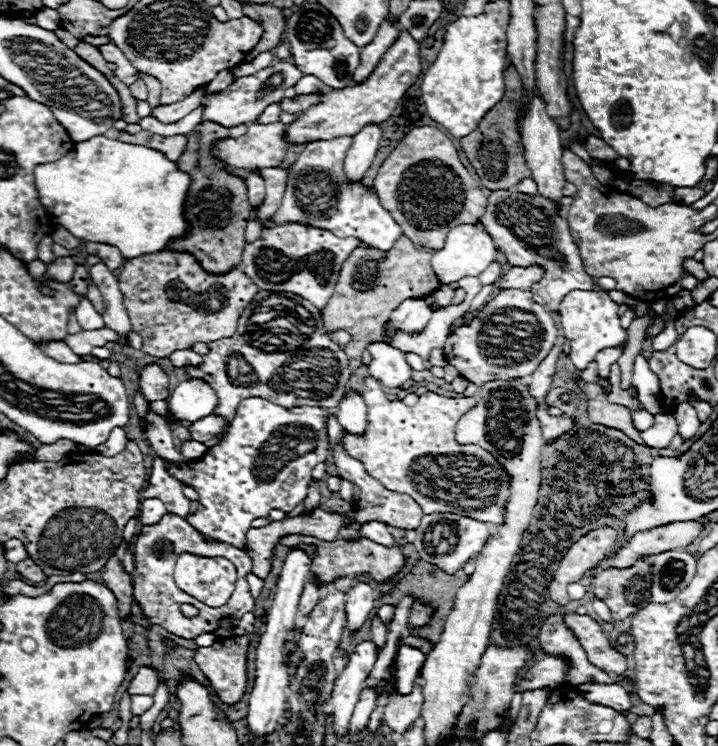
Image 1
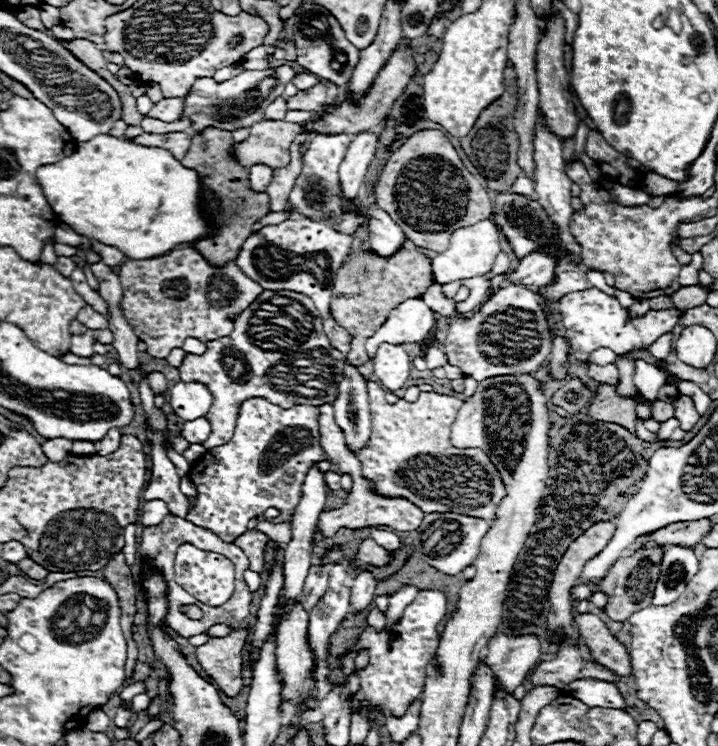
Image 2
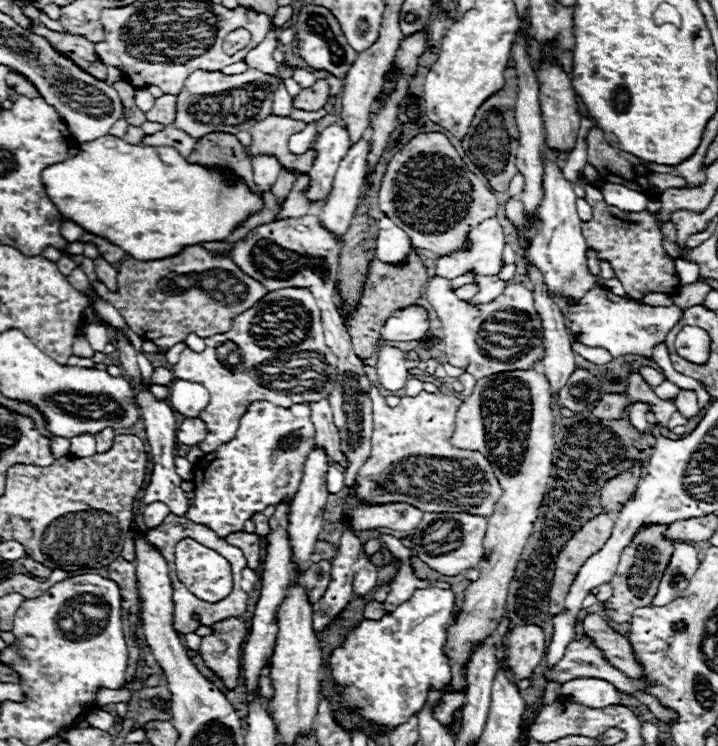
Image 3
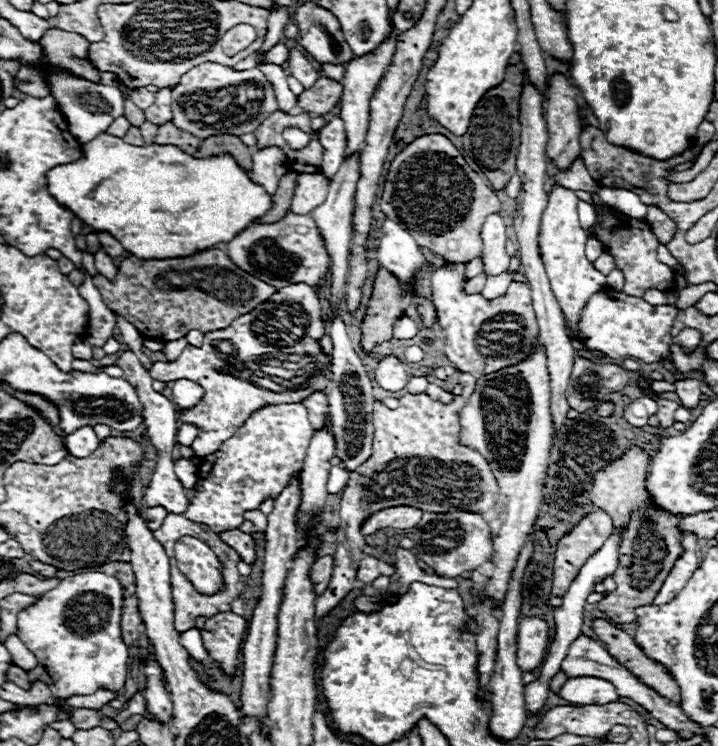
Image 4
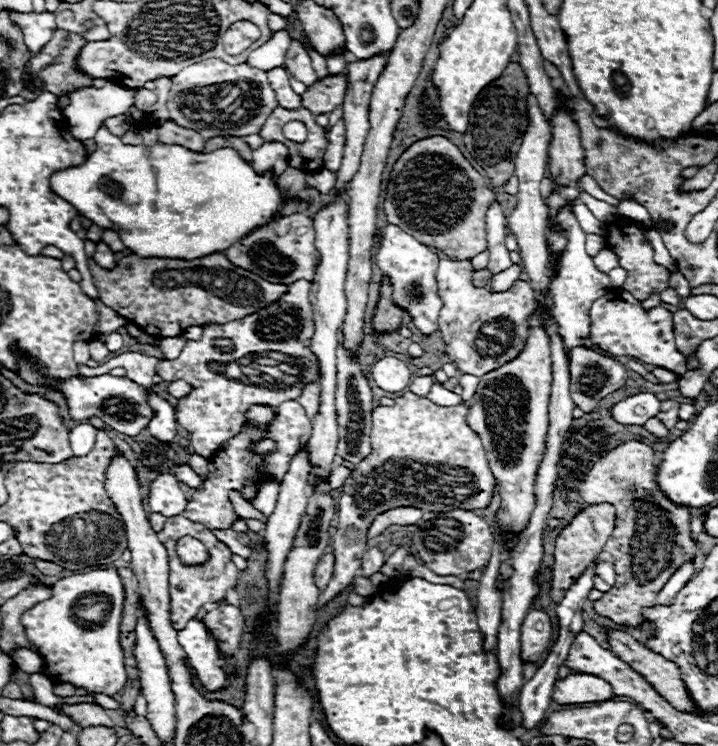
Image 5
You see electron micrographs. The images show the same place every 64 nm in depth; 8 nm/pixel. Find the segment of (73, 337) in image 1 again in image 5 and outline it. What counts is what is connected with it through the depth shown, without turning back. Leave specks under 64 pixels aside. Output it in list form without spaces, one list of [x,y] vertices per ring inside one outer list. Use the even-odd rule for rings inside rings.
[[[76,342],[74,344],[74,360],[76,360],[76,364],[86,364],[90,360],[90,352],[88,352],[86,342]]]

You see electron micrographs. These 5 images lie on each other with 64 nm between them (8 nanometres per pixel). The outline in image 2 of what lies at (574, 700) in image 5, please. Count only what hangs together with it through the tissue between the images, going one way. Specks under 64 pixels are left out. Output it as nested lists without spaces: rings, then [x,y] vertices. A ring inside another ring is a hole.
[[[574,680],[566,688],[574,698],[582,700],[586,706],[594,708],[626,708],[626,702],[614,682],[604,680]]]

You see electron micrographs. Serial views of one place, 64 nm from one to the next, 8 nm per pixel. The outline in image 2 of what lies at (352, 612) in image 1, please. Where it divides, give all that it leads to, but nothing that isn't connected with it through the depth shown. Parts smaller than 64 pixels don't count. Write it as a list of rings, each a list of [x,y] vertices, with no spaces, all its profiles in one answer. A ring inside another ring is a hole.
[[[366,570],[362,574],[358,574],[358,578],[354,580],[354,586],[350,590],[350,612],[360,614],[366,608],[370,608],[374,596],[376,596],[376,580],[372,578],[372,574]]]

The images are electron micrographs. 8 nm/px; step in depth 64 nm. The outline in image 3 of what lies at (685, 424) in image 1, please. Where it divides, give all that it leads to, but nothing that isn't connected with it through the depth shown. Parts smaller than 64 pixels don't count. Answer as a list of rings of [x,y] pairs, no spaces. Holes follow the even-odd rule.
[[[680,390],[680,392],[678,392],[678,398],[674,400],[674,404],[676,404],[676,410],[678,410],[680,414],[684,414],[684,418],[688,418],[688,420],[700,412],[696,394],[690,392],[690,390]]]

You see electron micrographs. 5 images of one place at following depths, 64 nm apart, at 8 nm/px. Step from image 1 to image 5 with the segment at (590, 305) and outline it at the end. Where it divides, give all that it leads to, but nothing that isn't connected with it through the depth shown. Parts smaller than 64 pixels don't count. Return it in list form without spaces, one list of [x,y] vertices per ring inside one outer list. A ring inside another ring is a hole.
[[[612,288],[608,294],[594,300],[590,308],[590,342],[602,348],[610,356],[634,356],[644,364],[654,364],[668,368],[676,374],[688,372],[686,358],[676,350],[672,334],[672,312],[656,306],[650,310],[642,308],[642,302],[630,296],[622,288]]]

